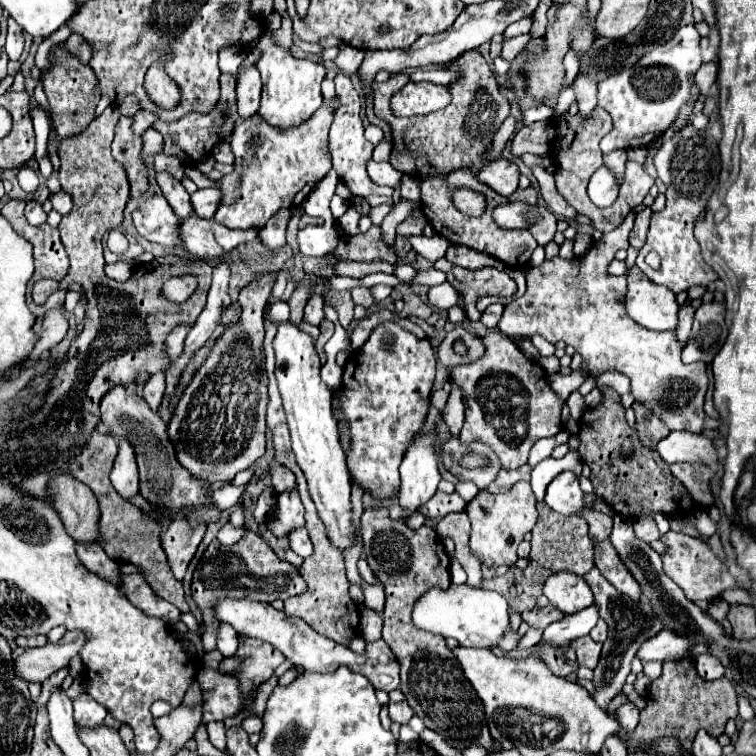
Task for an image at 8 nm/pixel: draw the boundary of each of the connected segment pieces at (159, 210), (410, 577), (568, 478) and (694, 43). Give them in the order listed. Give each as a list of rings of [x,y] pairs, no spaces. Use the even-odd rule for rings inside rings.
[[[163,194],[143,200],[133,210],[131,216],[133,216],[133,224],[137,232],[143,238],[163,246],[181,246],[177,236],[179,218],[175,216],[173,208],[167,204]]]
[[[367,510],[361,516],[359,526],[363,538],[363,558],[379,578],[385,588],[385,610],[383,610],[383,640],[393,650],[401,664],[401,692],[405,700],[423,720],[427,728],[441,734],[449,746],[467,748],[469,744],[493,744],[489,728],[485,724],[485,710],[481,698],[465,680],[461,664],[453,652],[445,646],[443,636],[427,634],[413,626],[411,608],[415,600],[429,588],[451,584],[449,576],[449,556],[443,542],[437,538],[435,530],[421,526],[419,530],[407,528],[399,520],[391,520],[387,510]]]
[[[561,472],[553,482],[547,486],[545,504],[559,514],[575,514],[583,508],[583,492],[579,488],[579,480],[573,472]]]
[[[683,26],[675,32],[671,42],[657,46],[645,54],[635,66],[621,70],[603,82],[599,82],[599,108],[611,114],[613,130],[603,138],[603,152],[617,148],[647,146],[657,140],[671,124],[677,120],[677,112],[685,104],[695,104],[699,98],[699,88],[689,76],[701,66],[701,52],[695,26]]]

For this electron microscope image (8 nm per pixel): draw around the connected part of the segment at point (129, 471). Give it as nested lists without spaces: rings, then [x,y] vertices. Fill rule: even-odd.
[[[127,438],[117,440],[119,440],[119,456],[115,458],[115,466],[111,470],[111,484],[123,500],[131,500],[133,496],[139,494],[139,474],[135,454]]]

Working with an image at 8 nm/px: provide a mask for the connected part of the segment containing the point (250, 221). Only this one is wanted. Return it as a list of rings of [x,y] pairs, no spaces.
[[[337,102],[323,104],[307,122],[293,130],[277,130],[265,124],[257,114],[237,124],[231,134],[231,150],[235,154],[235,168],[219,186],[221,204],[215,212],[215,220],[231,230],[265,226],[269,216],[281,208],[297,208],[315,188],[315,184],[329,172],[331,158],[325,142],[333,120],[333,108]]]

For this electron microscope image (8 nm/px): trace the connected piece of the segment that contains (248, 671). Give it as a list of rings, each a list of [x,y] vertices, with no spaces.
[[[239,636],[239,650],[235,652],[233,658],[225,658],[221,668],[225,672],[237,670],[235,676],[241,680],[243,692],[249,692],[253,684],[269,680],[273,676],[273,670],[283,662],[285,656],[281,656],[281,652],[277,652],[271,644]]]

